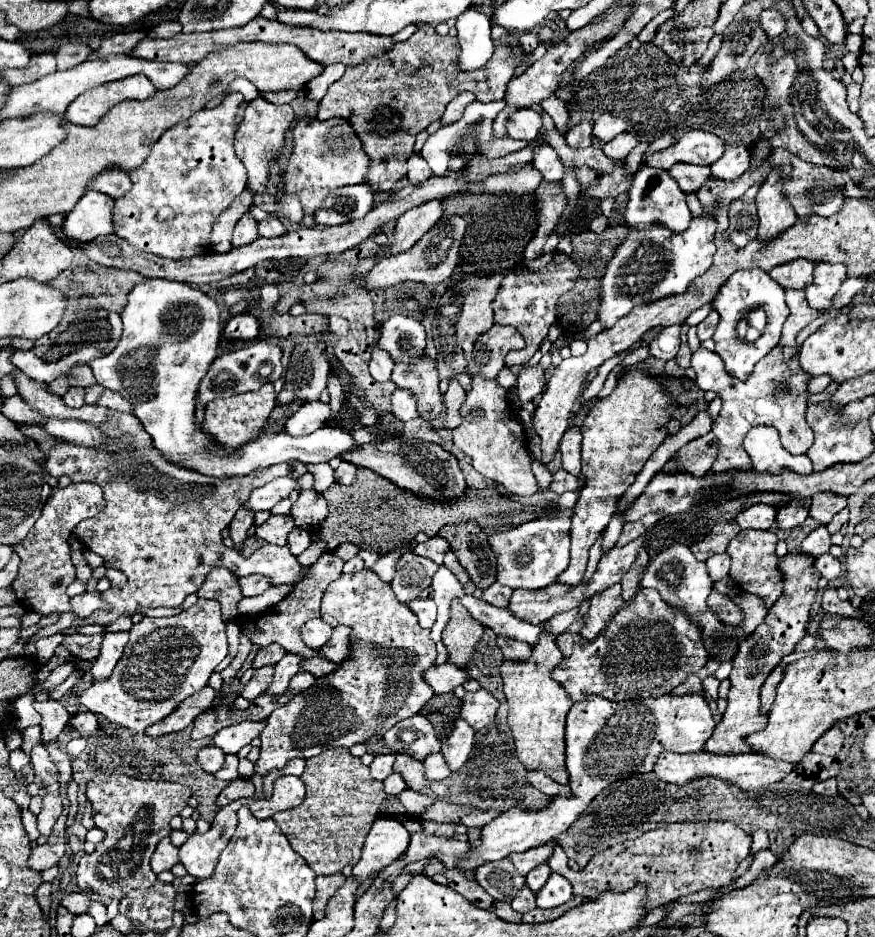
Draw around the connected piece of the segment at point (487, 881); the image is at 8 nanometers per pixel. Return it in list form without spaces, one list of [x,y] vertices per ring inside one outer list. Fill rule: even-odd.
[[[506,857],[496,862],[488,862],[474,872],[474,880],[496,900],[512,902],[518,890],[526,886],[526,878],[514,868]]]

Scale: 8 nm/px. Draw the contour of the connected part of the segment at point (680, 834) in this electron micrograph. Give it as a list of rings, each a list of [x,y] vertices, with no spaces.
[[[680,822],[670,824],[668,828],[650,830],[636,840],[628,840],[598,852],[598,856],[594,856],[582,872],[570,870],[562,848],[554,850],[554,858],[550,858],[548,864],[554,872],[572,882],[574,894],[588,900],[596,900],[606,890],[624,892],[636,884],[644,884],[648,894],[646,910],[650,912],[682,896],[730,884],[734,870],[750,854],[750,844],[752,836],[732,822]]]

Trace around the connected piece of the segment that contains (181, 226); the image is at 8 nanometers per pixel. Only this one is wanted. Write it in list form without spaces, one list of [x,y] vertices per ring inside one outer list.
[[[232,92],[224,98],[224,102],[214,108],[214,110],[200,110],[196,114],[192,114],[186,122],[180,122],[178,126],[166,130],[166,134],[162,134],[162,138],[152,146],[148,158],[130,172],[132,176],[132,190],[128,194],[124,194],[122,198],[118,198],[114,202],[114,210],[112,210],[112,218],[114,218],[114,234],[118,234],[120,238],[128,240],[132,246],[138,246],[140,250],[146,250],[146,252],[152,252],[156,256],[164,256],[164,258],[172,258],[172,260],[178,260],[178,258],[192,258],[192,256],[198,256],[198,254],[204,254],[206,248],[210,246],[208,244],[208,238],[210,238],[210,232],[212,232],[212,224],[216,222],[216,218],[232,204],[232,200],[246,188],[246,168],[242,166],[240,158],[236,156],[234,152],[234,132],[236,132],[236,114],[238,114],[238,108],[240,104],[244,102],[242,94],[240,92]]]

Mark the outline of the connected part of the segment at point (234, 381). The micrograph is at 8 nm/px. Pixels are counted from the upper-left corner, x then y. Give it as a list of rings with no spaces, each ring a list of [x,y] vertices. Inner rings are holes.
[[[258,340],[258,342],[254,342],[254,344],[250,344],[242,350],[228,352],[224,356],[216,358],[210,364],[204,380],[200,382],[196,402],[200,402],[202,406],[208,406],[216,398],[228,398],[228,396],[236,396],[236,394],[242,394],[242,392],[256,392],[260,388],[260,384],[276,382],[284,374],[280,358],[282,358],[280,346],[270,342],[270,340]]]

